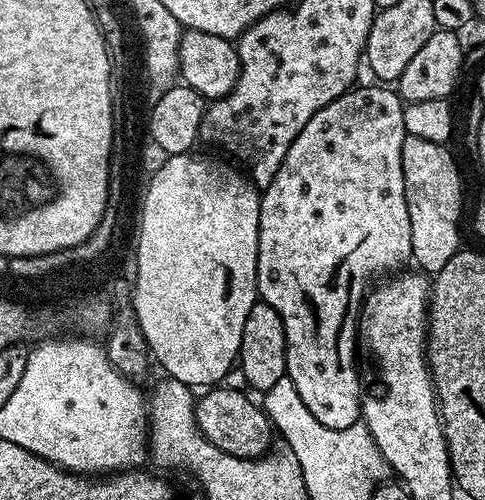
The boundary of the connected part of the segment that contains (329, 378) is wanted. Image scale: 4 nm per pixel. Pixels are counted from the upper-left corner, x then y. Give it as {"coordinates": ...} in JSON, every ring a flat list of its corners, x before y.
{"coordinates":[[375,86,379,88,359,88,352,87,350,92,339,96,333,102,329,102,321,110,317,110,317,114,313,114,313,118,309,118,309,122,305,122,305,126,301,130,301,134,297,134,295,141,289,146,289,154,285,154,285,158,281,162,281,166,277,170,277,174,273,178,273,182,268,188,262,189,261,199,259,202,259,245,257,246,257,282,255,287,258,295,261,297,262,303,273,306,273,310,277,310,277,314,281,318,281,322,285,326,285,342,287,343,287,377,293,382,293,386,297,386,297,394,301,398,301,402,305,402,305,406,309,406,309,414,313,414,313,418,317,418,319,428,329,432,346,432,349,426,360,423,361,420,361,372,357,367,357,356,355,360,355,352,357,353,357,321,361,311,361,305,365,299,365,293,368,291,369,283,367,279,375,276,378,272,387,272,383,274,391,274,396,270,404,267,403,263,411,260,411,227,409,226,409,210,407,209,407,199,405,198,405,182,403,181,403,167,401,166,401,146,407,135,405,130,405,118,403,117,404,101,401,99,398,91,391,86]]}

